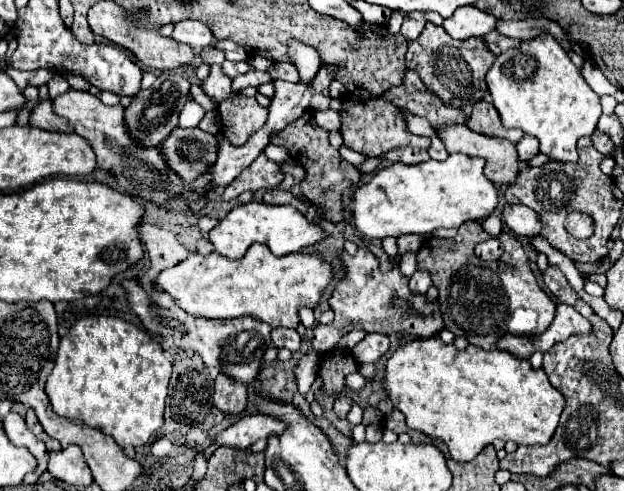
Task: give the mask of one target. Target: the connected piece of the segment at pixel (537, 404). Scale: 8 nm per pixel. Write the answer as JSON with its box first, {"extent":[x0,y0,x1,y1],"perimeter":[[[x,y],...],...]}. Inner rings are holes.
{"extent":[384,337,564,463],"perimeter":[[[440,337],[414,339],[400,345],[386,361],[384,387],[394,407],[406,415],[406,425],[432,439],[444,441],[450,457],[458,463],[472,461],[494,439],[514,441],[516,445],[546,445],[554,435],[564,409],[562,393],[550,385],[542,367],[532,369],[528,359],[520,359],[500,349],[484,351],[476,345],[468,345],[460,351],[454,345],[440,341]]]}

